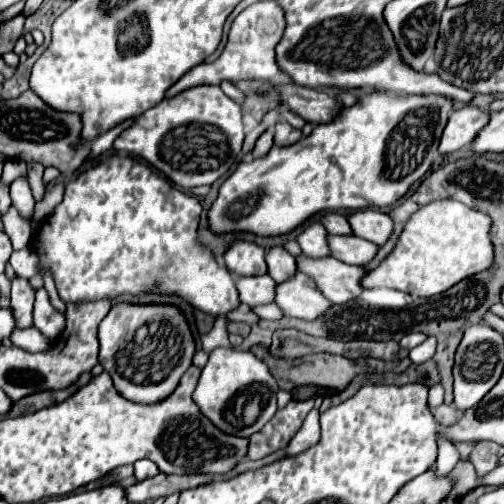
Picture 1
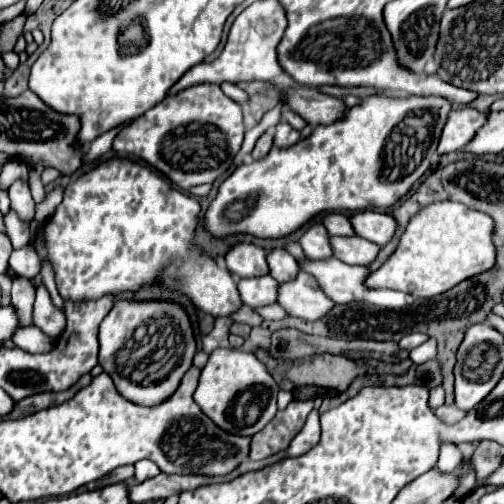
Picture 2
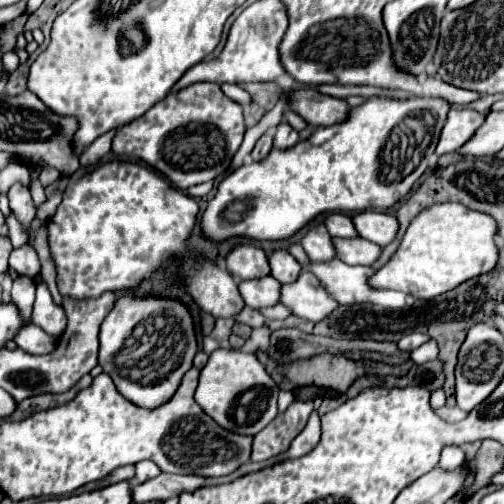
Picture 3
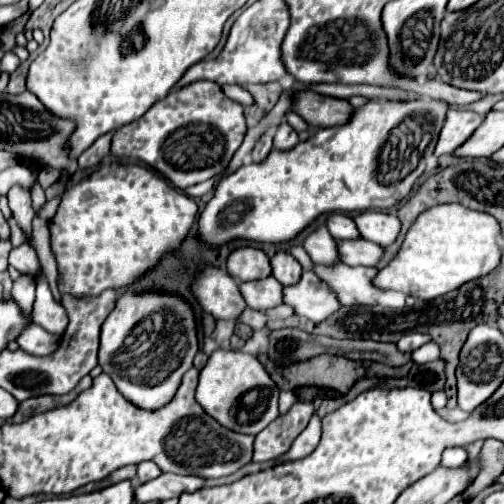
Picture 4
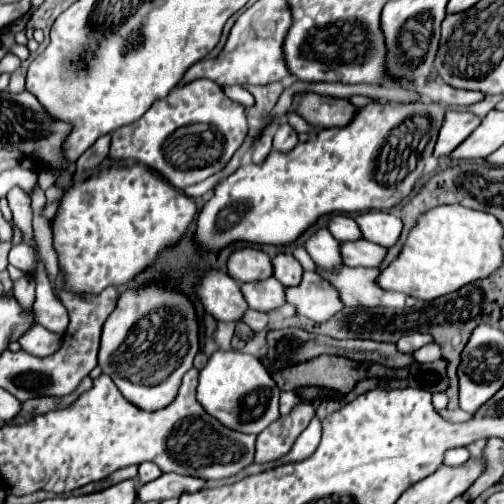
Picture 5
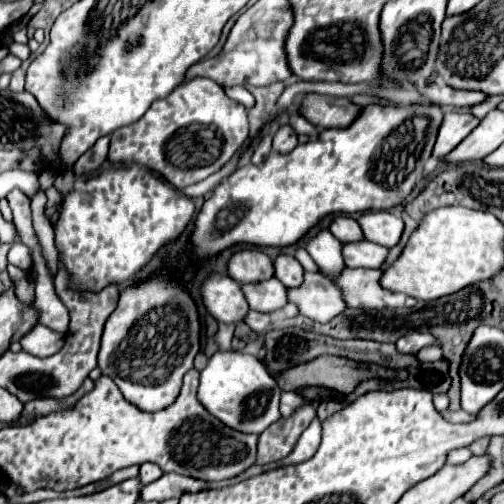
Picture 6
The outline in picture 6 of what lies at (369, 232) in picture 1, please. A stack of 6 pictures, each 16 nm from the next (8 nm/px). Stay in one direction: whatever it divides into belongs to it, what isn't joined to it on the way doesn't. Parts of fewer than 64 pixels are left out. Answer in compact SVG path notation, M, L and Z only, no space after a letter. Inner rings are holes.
M366 212L358 216L356 222L360 224L366 240L386 248L392 248L400 240L400 234L404 230L402 218L390 212Z

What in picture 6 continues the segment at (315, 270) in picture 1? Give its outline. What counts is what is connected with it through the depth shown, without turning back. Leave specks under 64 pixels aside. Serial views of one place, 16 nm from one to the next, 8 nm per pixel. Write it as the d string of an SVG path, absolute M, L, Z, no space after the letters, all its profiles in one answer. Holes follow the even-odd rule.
M342 268L338 276L324 274L332 280L348 306L354 308L382 308L382 296L388 290L380 288L380 270L376 268Z

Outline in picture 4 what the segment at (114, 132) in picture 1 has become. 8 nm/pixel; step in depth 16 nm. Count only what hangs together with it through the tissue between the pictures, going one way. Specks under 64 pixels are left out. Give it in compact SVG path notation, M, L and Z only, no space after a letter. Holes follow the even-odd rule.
M108 132L108 134L104 134L104 136L100 136L88 150L82 152L82 156L78 158L80 170L84 170L84 168L92 168L92 166L96 166L96 164L102 162L102 158L110 152L112 134L114 134L114 132Z

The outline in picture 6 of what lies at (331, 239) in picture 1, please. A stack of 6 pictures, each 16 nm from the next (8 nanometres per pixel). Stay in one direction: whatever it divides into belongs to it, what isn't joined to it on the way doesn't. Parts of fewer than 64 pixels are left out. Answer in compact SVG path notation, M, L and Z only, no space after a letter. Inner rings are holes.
M368 240L348 242L348 244L342 244L342 256L344 256L344 264L350 268L358 268L358 266L380 268L380 264L388 256L388 248L380 244L372 244Z

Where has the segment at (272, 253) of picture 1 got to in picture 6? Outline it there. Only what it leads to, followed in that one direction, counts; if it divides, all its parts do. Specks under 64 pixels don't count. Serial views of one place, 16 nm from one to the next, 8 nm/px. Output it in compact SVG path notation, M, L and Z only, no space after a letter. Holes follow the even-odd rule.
M280 254L274 258L274 276L286 286L286 288L292 288L294 284L300 284L302 276L304 276L304 270L300 266L300 262L294 258L294 256L286 256L286 254Z

